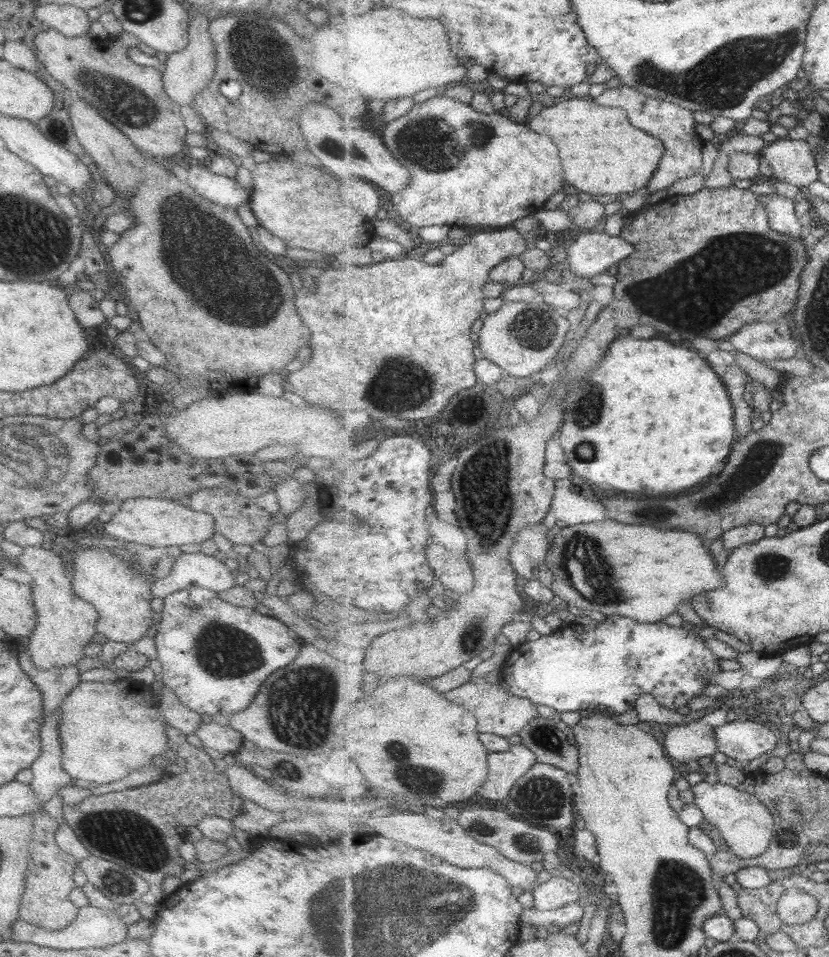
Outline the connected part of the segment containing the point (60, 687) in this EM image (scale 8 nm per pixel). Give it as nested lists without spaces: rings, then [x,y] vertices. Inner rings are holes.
[[[19,651],[19,668],[39,689],[43,702],[43,717],[47,717],[59,707],[67,693],[79,682],[79,672],[73,666],[55,666],[47,670],[37,670],[25,651]]]

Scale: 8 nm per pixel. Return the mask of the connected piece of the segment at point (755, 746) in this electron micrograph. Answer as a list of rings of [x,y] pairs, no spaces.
[[[735,718],[716,727],[714,735],[718,751],[733,758],[739,765],[761,758],[784,739],[784,736],[775,736],[771,729],[763,725],[762,719],[757,722]]]

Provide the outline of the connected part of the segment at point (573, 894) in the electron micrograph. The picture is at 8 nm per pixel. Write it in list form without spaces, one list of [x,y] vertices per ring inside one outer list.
[[[554,874],[547,882],[533,888],[533,897],[533,907],[537,910],[557,910],[568,903],[578,902],[581,898],[580,887]]]

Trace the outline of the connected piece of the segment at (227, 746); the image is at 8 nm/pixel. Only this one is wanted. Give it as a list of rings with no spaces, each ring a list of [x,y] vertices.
[[[212,720],[208,723],[201,723],[194,730],[194,735],[199,738],[202,746],[217,750],[225,754],[234,754],[241,749],[243,738],[236,730],[229,725],[221,726]]]

